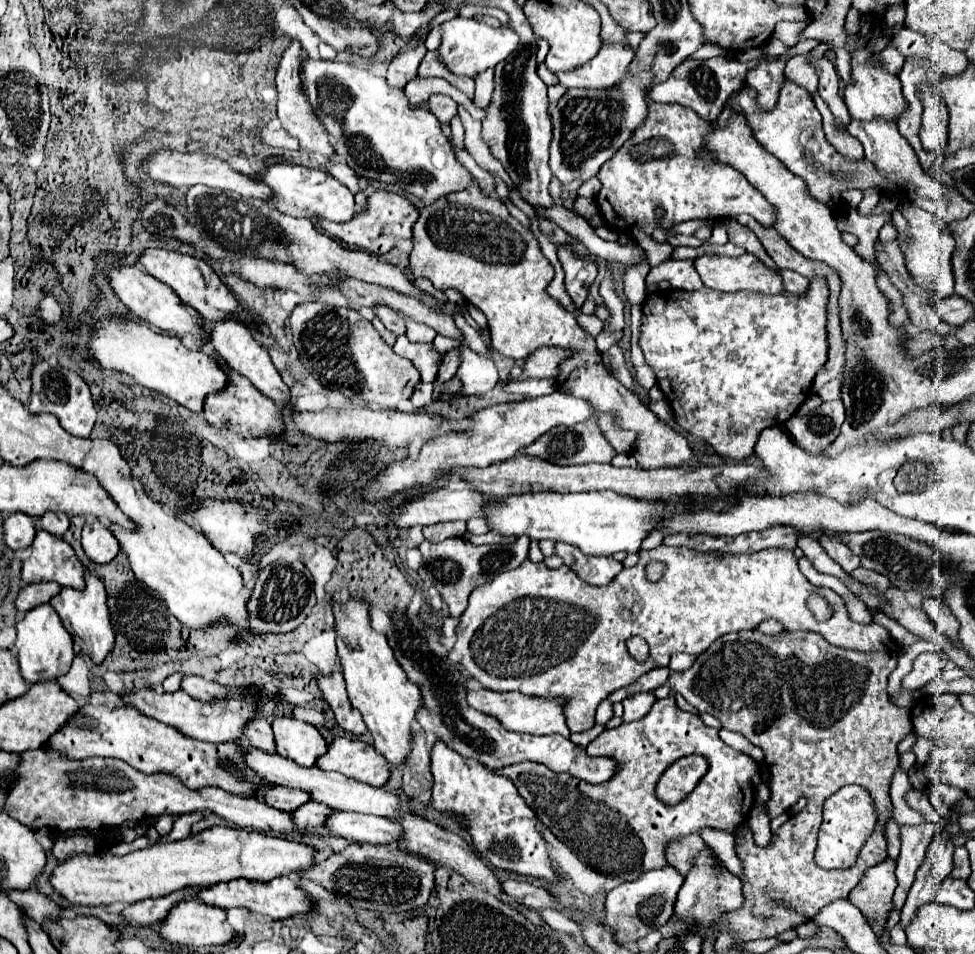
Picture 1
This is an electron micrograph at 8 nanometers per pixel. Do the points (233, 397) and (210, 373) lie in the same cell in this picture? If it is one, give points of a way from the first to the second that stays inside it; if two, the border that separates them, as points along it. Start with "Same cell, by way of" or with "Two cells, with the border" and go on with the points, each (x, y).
Two cells, with the border (202, 414), (206, 398), (210, 394), (220, 393), (220, 390), (227, 389), (227, 387), (230, 385), (228, 373), (223, 369), (223, 366)

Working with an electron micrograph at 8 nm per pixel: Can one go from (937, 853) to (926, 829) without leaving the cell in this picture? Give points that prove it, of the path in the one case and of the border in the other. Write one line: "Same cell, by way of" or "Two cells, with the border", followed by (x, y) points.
Two cells, with the border (901, 909), (906, 903), (908, 892), (916, 879), (916, 872), (924, 861), (925, 851), (927, 851), (928, 846), (932, 843), (934, 835)

